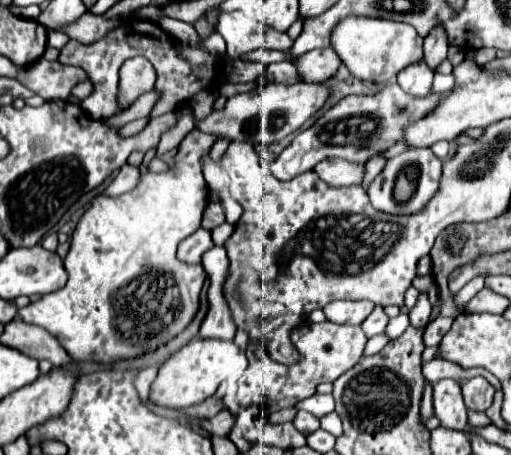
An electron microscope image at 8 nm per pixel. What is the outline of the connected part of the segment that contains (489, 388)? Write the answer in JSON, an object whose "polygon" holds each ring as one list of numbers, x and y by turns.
{"polygon":[[472,378,462,386,462,396,464,396,464,404,468,410,476,410,476,412,486,412,492,404,494,398,494,386,484,380,484,378]]}

